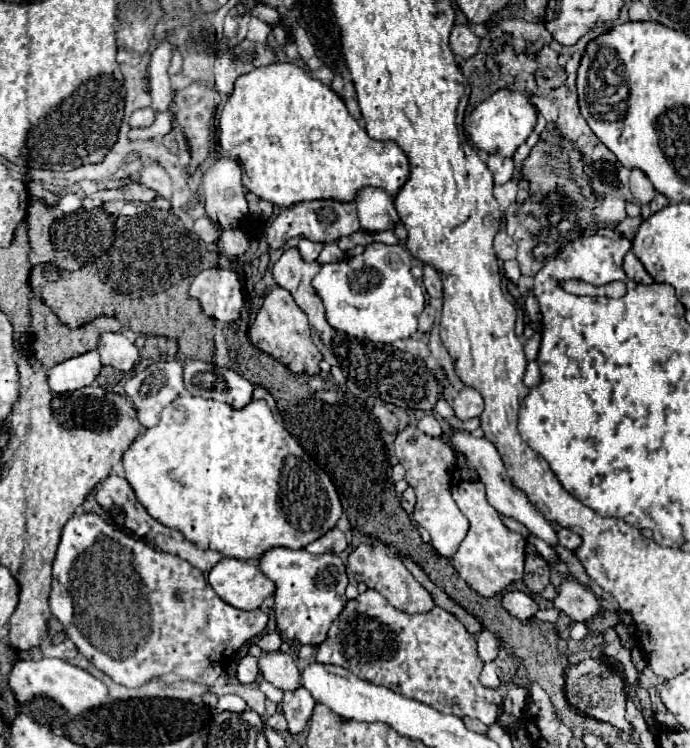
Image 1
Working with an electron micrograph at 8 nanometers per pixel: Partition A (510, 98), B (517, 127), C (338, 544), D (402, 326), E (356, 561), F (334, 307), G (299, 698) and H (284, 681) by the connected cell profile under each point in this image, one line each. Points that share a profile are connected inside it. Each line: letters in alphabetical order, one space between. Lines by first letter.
A B
C
D F
E
G
H

